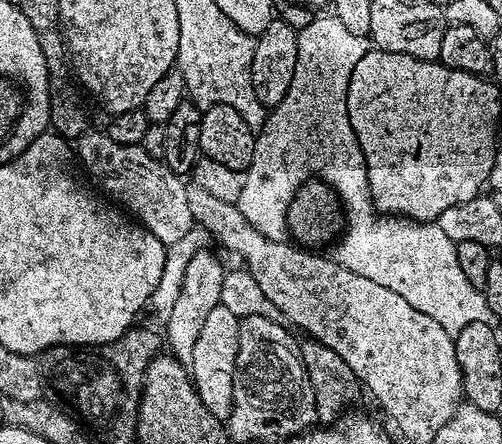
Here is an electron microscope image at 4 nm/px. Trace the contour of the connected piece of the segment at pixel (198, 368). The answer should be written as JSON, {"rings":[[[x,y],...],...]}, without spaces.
{"rings":[[[220,303],[215,304],[210,310],[210,314],[206,314],[206,322],[202,322],[202,330],[196,336],[194,354],[190,361],[192,385],[196,387],[198,398],[202,398],[206,410],[210,410],[210,414],[214,414],[214,418],[223,421],[227,421],[234,402],[234,374],[236,373],[236,359],[238,358],[240,321],[240,318],[226,310],[226,306]]]}

